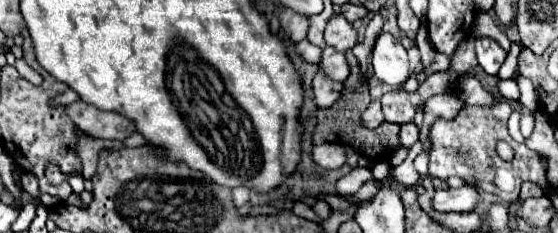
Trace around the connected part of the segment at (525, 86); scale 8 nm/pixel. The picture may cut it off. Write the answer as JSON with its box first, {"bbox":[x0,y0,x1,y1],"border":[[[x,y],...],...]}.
{"bbox":[517,75,537,111],"border":[[[519,75],[517,79],[517,85],[519,85],[519,91],[521,91],[521,97],[519,97],[519,103],[529,109],[529,111],[535,111],[537,105],[535,105],[535,91],[533,91],[533,85],[529,79],[525,79],[523,75]]]}

